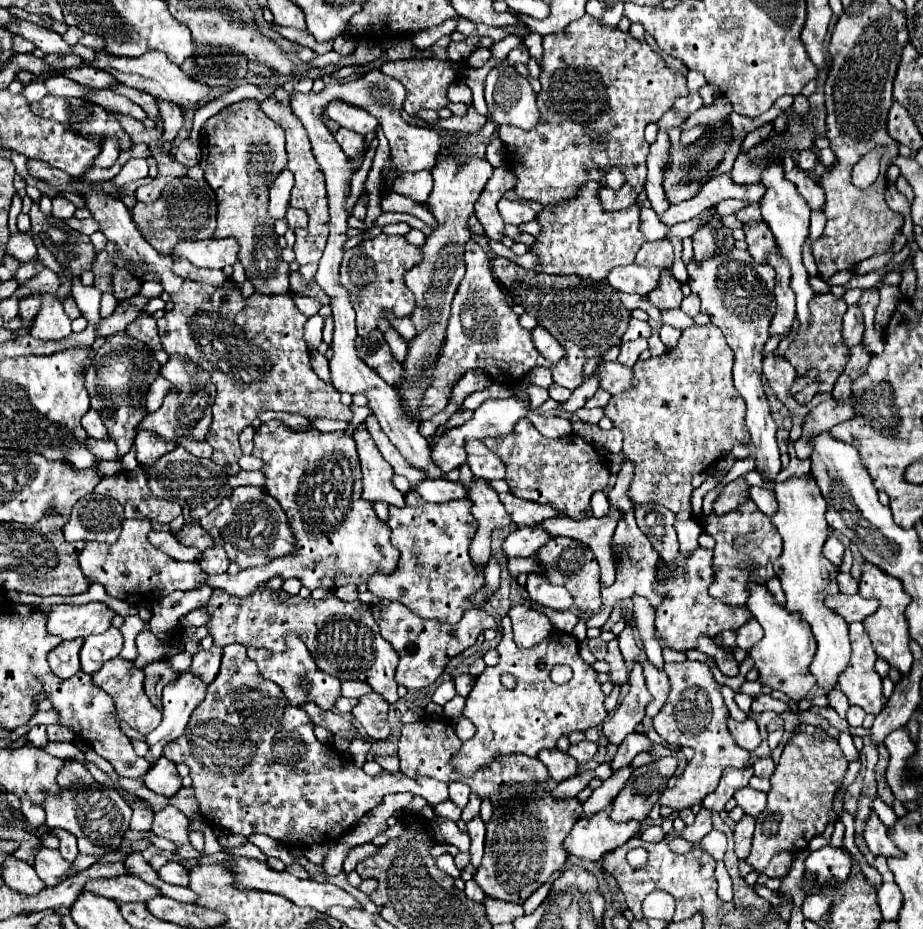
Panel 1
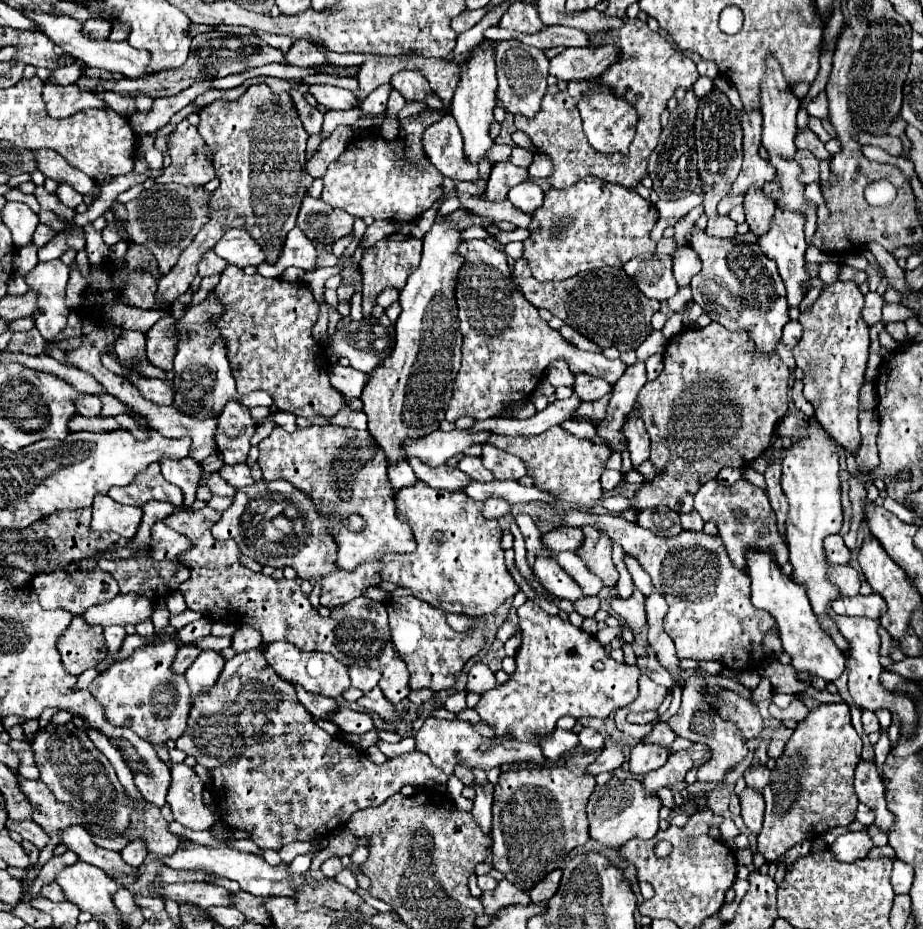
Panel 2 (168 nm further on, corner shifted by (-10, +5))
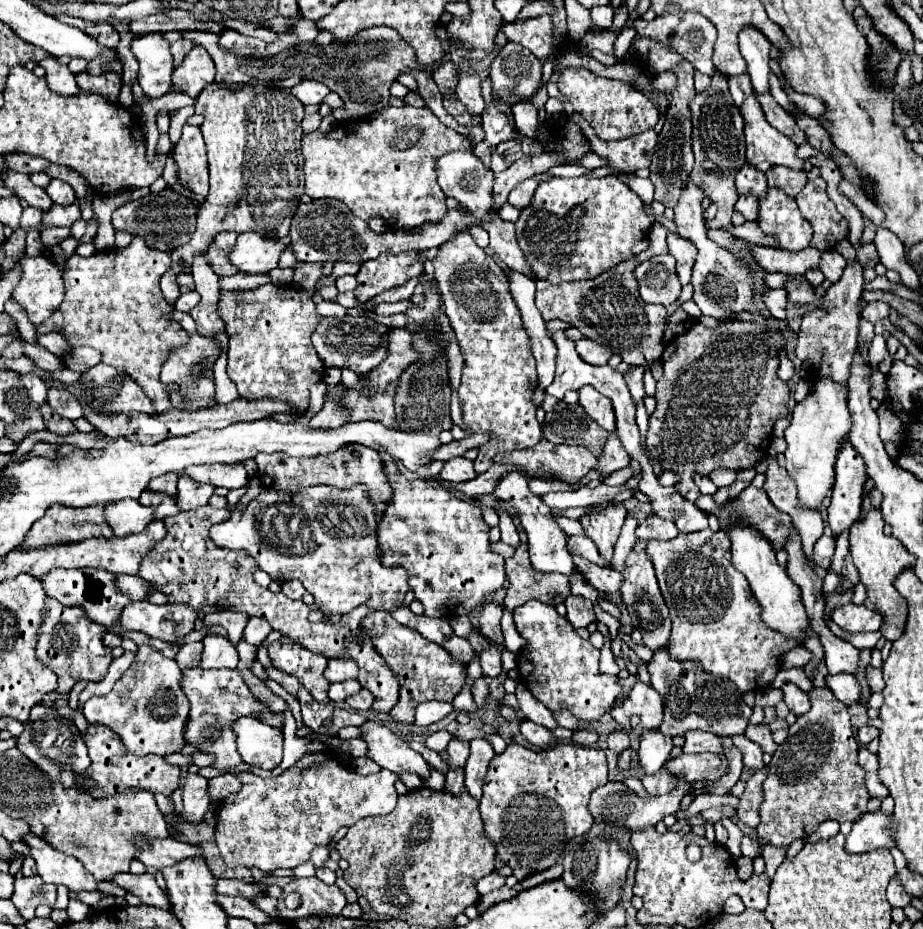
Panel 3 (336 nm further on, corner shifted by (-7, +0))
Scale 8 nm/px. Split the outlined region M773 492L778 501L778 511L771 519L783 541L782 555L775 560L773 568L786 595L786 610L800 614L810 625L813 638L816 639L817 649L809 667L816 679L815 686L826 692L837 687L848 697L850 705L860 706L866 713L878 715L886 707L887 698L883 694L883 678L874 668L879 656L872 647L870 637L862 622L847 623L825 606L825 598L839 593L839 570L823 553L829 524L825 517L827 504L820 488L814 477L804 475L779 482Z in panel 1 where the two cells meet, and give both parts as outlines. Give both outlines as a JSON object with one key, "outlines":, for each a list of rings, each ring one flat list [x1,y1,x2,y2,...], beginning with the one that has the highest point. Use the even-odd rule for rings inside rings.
{"outlines":[[[807,475,779,482,773,492,778,501,778,511,771,519,783,541,782,555,775,560,773,568,786,595,786,610,800,614,810,625,813,638,816,639,817,649,809,667,816,679,815,686,830,692,837,687,838,677,850,663,851,643,849,623,825,606,825,598,839,593,838,567,824,557,823,553,824,543,829,535,829,524,825,517,827,504,814,477]],[[862,622,849,623,849,639,851,643,851,657,848,667,840,677,838,677,837,688,842,690,848,697,850,705,856,705,863,708,866,713,878,715,886,707,887,698,883,694,883,678,880,678,874,668,874,664,879,656,873,649,870,637]]]}

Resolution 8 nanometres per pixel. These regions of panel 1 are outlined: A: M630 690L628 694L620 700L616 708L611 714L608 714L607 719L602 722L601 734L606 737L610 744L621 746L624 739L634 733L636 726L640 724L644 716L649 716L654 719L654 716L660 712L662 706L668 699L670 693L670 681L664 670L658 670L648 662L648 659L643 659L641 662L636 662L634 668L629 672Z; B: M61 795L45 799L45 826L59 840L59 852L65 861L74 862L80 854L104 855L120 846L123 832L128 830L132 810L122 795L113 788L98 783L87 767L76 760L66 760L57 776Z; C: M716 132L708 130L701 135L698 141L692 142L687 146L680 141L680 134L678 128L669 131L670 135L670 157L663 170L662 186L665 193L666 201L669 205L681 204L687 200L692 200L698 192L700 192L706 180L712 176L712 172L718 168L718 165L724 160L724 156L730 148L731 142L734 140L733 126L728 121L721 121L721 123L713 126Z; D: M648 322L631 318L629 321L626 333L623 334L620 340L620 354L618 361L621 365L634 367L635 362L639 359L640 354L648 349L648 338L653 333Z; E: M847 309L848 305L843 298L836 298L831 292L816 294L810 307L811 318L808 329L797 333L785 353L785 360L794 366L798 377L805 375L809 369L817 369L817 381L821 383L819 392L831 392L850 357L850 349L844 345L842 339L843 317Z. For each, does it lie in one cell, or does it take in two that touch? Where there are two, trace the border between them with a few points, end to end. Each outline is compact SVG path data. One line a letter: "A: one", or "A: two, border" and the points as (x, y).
A: two, border (640, 662), (645, 684), (651, 696), (651, 699), (645, 705), (645, 714)
B: two, border (47, 827), (58, 826), (66, 829), (76, 839), (76, 846), (79, 851)
C: one
D: two, border (647, 339), (645, 337), (638, 337), (636, 339), (620, 341)
E: one

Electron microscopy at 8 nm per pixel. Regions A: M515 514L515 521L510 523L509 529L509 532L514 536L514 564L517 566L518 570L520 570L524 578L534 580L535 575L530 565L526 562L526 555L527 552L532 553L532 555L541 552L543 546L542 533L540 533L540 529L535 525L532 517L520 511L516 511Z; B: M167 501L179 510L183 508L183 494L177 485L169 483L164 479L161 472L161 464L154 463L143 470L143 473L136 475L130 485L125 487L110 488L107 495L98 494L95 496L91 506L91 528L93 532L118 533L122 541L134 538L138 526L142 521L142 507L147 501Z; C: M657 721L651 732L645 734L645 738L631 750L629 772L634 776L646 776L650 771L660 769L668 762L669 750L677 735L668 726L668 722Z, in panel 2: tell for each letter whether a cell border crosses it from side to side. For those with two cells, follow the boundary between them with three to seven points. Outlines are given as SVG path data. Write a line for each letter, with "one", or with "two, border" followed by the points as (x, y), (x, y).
A: two, border (515, 520), (522, 533), (527, 551)
B: two, border (107, 495), (117, 502), (141, 507)
C: two, border (640, 741), (661, 744), (669, 749)

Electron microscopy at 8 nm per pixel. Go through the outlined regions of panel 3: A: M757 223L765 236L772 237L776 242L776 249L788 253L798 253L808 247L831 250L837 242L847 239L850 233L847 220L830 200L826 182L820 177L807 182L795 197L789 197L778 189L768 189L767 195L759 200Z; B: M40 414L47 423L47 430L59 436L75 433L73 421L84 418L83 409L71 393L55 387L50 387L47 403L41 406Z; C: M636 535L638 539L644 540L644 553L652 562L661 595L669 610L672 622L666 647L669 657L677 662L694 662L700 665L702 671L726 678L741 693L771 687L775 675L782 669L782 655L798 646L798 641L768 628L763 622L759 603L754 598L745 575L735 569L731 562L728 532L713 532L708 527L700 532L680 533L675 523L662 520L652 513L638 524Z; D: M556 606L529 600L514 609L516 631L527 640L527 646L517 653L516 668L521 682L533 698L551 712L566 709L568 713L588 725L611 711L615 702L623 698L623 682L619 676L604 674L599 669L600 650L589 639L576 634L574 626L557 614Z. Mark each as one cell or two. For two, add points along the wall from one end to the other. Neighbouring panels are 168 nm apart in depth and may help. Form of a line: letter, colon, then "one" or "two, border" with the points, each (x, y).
A: two, border (794, 197), (793, 199), (798, 210), (812, 229), (808, 243), (809, 246)
B: two, border (48, 403), (58, 415), (72, 421)
C: two, border (680, 533), (670, 539), (647, 538), (644, 540)
D: one

